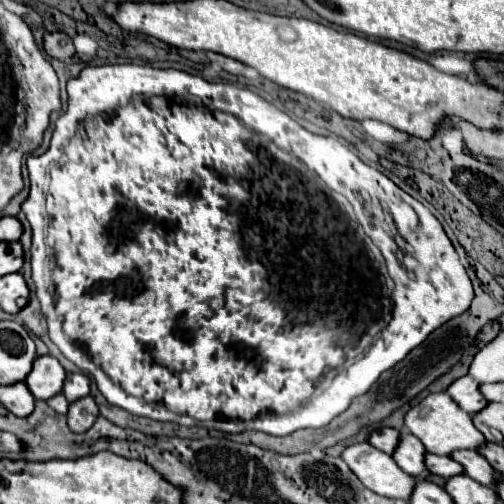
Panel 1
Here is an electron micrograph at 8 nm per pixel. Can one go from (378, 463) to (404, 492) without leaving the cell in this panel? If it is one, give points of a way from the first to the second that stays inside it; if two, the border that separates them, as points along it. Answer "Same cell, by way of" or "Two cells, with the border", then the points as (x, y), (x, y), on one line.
Same cell, by way of (397, 474)

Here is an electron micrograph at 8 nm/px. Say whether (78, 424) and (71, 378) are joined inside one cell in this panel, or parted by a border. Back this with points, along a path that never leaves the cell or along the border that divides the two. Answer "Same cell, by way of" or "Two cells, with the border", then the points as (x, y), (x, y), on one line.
Two cells, with the border (69, 403), (74, 403), (74, 401), (78, 401), (78, 399), (81, 399), (82, 397), (92, 395)

